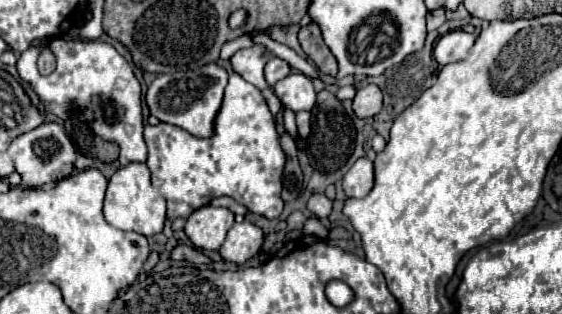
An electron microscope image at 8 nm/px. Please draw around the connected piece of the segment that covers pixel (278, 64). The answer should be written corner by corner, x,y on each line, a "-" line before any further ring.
273,56
265,66
265,80
267,80
269,86
275,86
275,82
285,78
289,72
291,72
291,66
285,60

